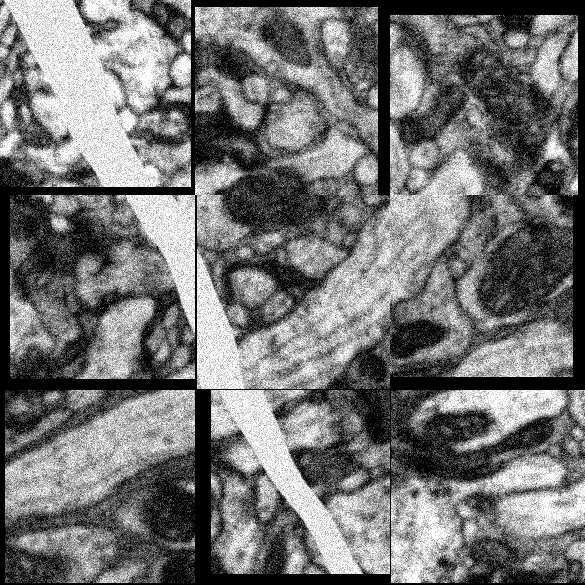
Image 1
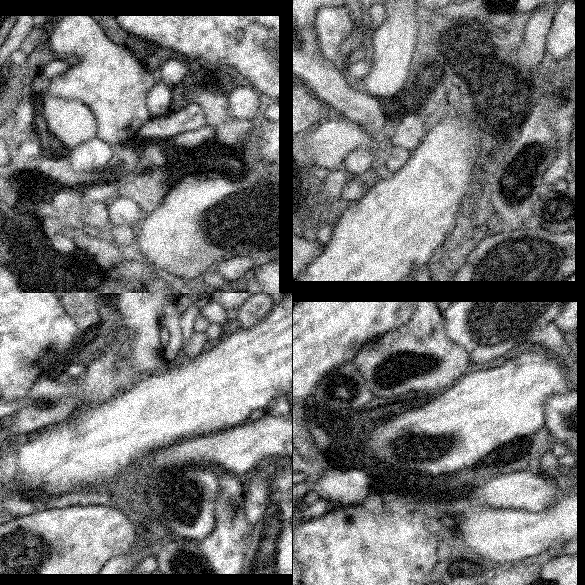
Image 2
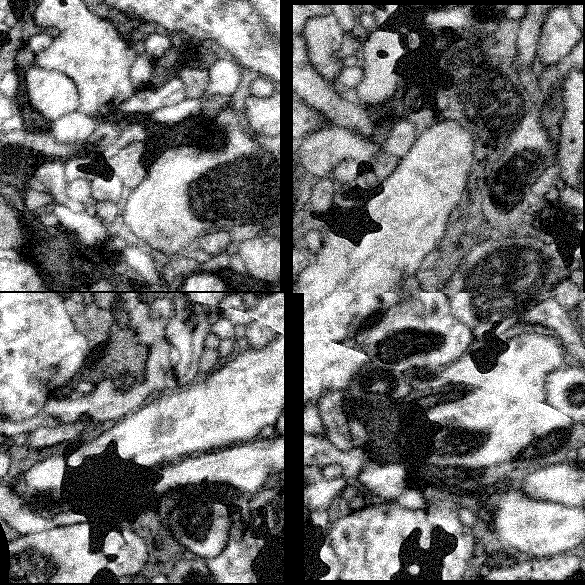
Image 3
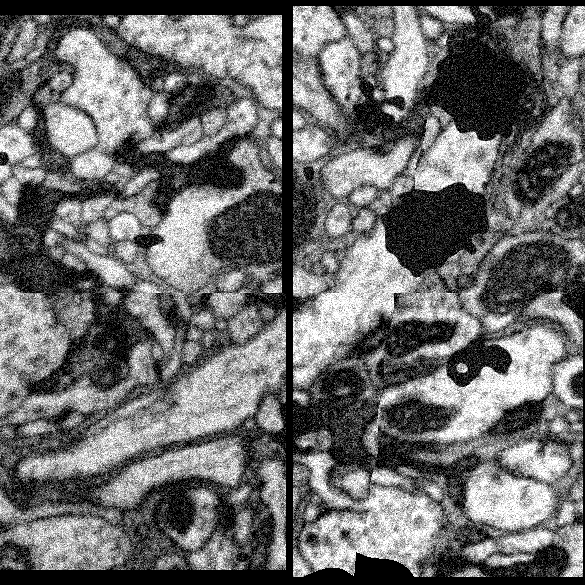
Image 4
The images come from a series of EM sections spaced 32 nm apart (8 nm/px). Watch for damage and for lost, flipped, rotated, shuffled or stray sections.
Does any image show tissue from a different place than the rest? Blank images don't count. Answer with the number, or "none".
none

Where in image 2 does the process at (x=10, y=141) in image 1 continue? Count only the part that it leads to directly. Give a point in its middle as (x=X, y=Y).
(x=30, y=150)

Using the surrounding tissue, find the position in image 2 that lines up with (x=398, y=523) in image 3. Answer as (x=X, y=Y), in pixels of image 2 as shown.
(x=361, y=530)

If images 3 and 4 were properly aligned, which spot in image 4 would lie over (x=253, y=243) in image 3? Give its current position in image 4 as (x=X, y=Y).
(x=270, y=282)

